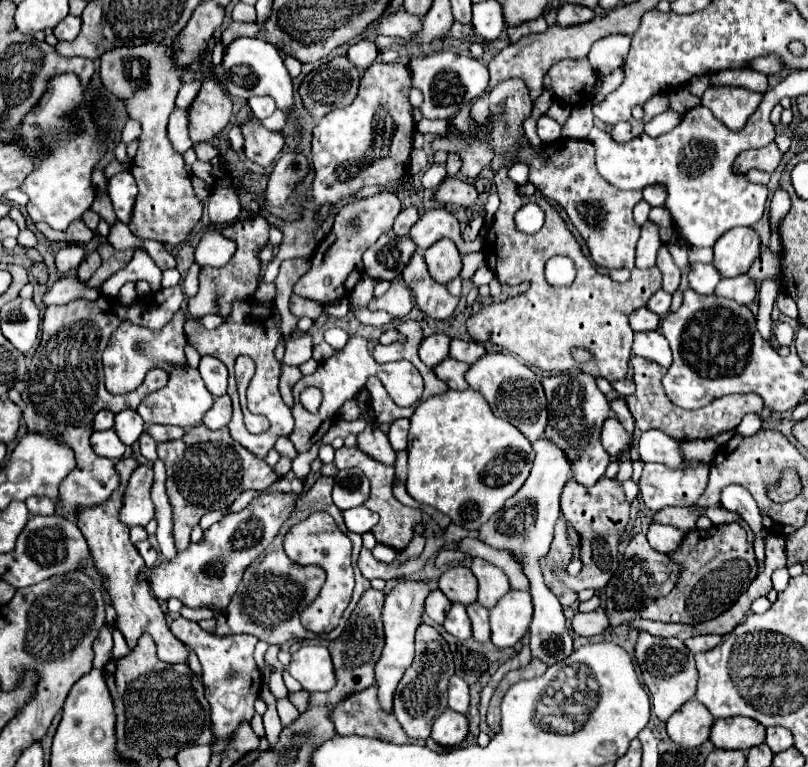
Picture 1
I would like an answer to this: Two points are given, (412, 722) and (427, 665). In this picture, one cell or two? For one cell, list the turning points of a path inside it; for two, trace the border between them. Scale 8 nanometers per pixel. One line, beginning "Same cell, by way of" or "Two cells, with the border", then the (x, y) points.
Same cell, by way of (418, 722)

